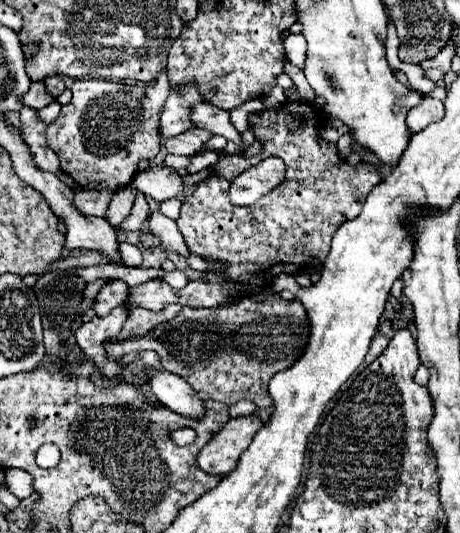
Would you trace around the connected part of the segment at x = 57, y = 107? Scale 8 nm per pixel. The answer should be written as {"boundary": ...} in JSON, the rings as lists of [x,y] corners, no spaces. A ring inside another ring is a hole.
{"boundary":[[[55,100],[53,104],[49,104],[49,106],[41,108],[41,110],[39,110],[39,116],[41,116],[41,118],[47,122],[47,124],[51,124],[59,112],[61,112],[61,104]]]}

